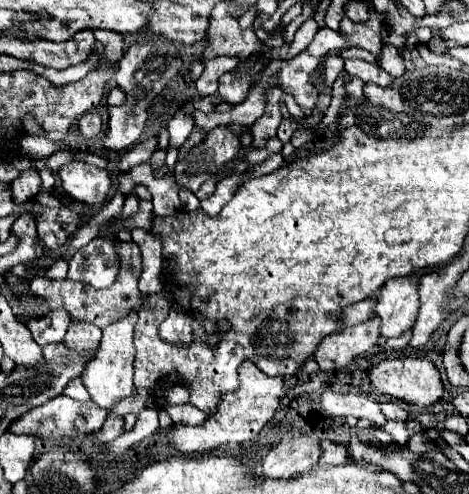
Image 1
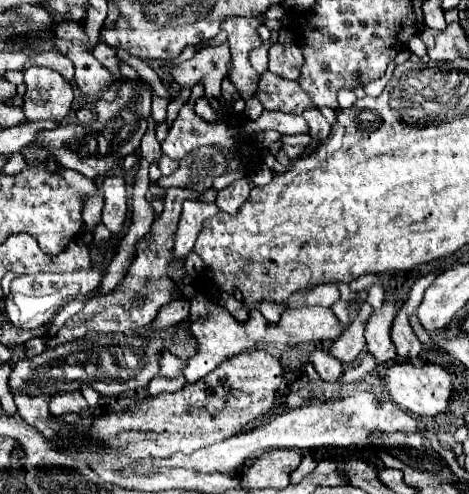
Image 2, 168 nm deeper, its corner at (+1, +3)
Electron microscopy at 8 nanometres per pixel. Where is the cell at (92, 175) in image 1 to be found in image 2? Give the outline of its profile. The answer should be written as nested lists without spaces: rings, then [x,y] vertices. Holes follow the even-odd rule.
[[[106,176],[104,184],[104,210],[102,222],[112,234],[120,234],[128,220],[128,190],[122,176]]]

